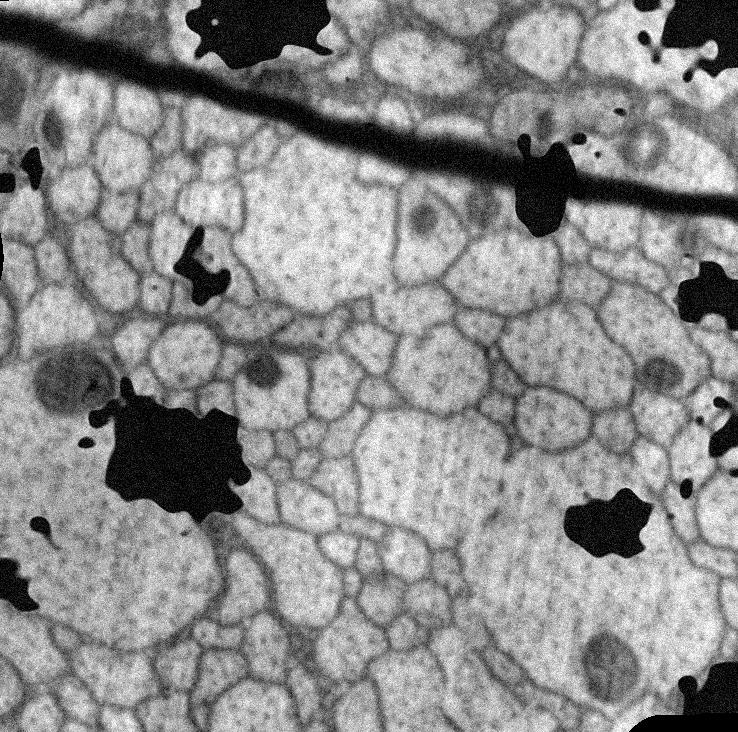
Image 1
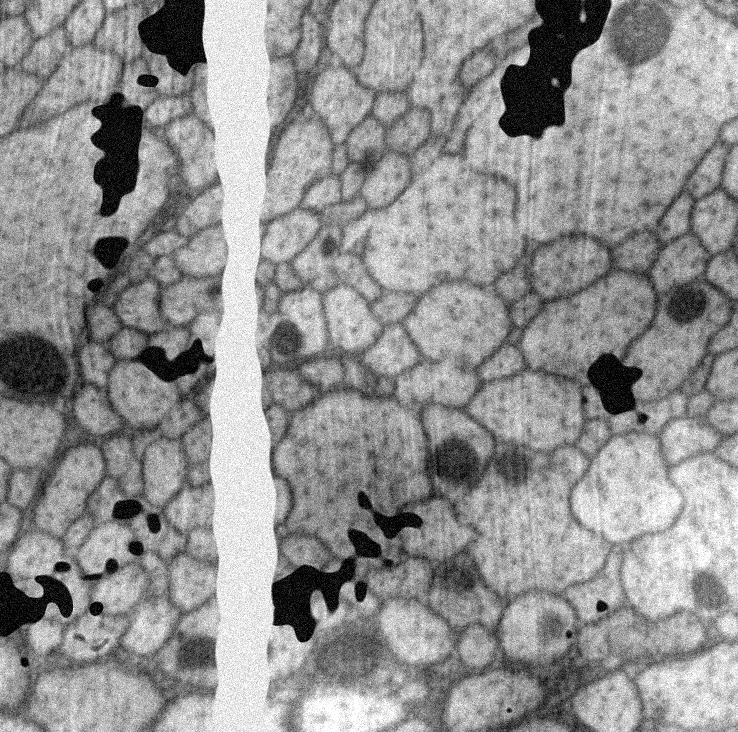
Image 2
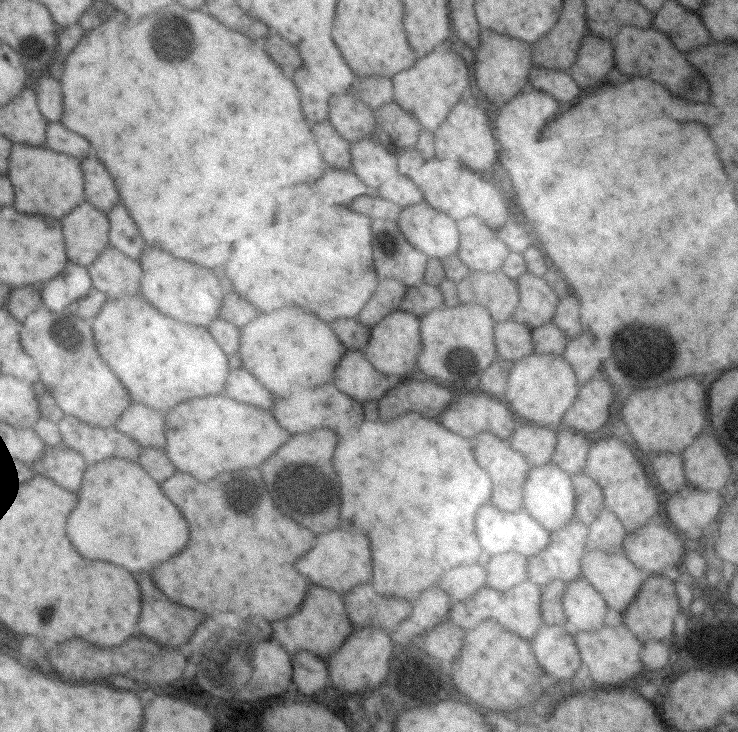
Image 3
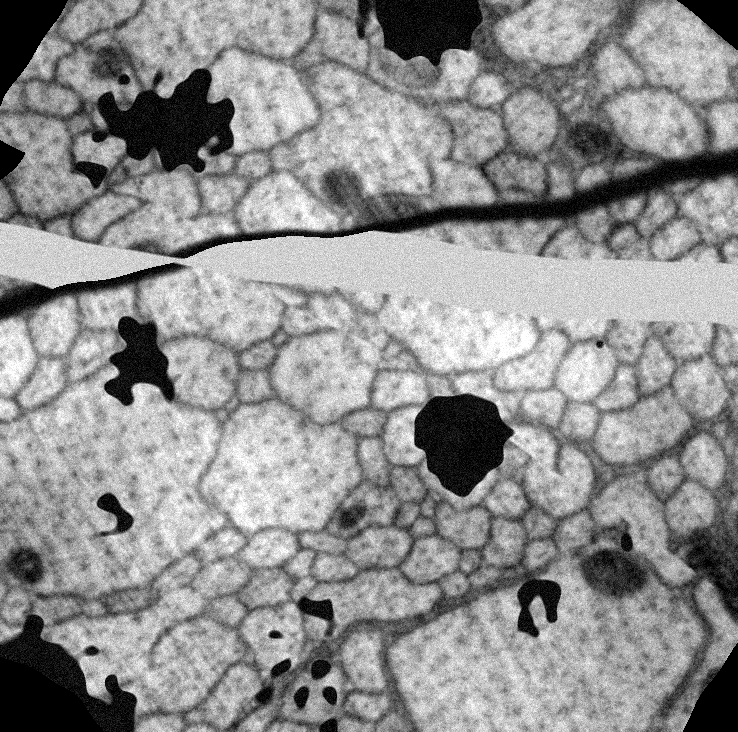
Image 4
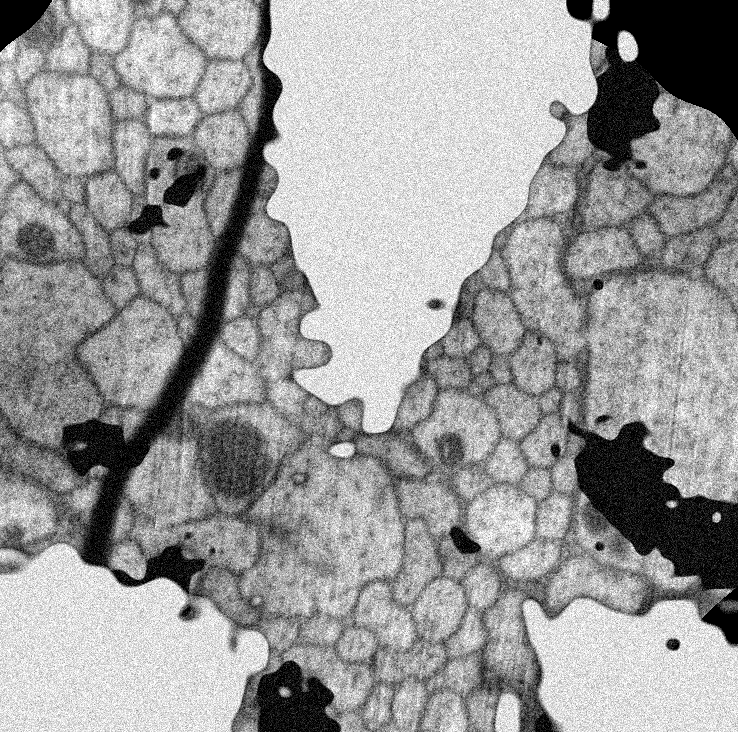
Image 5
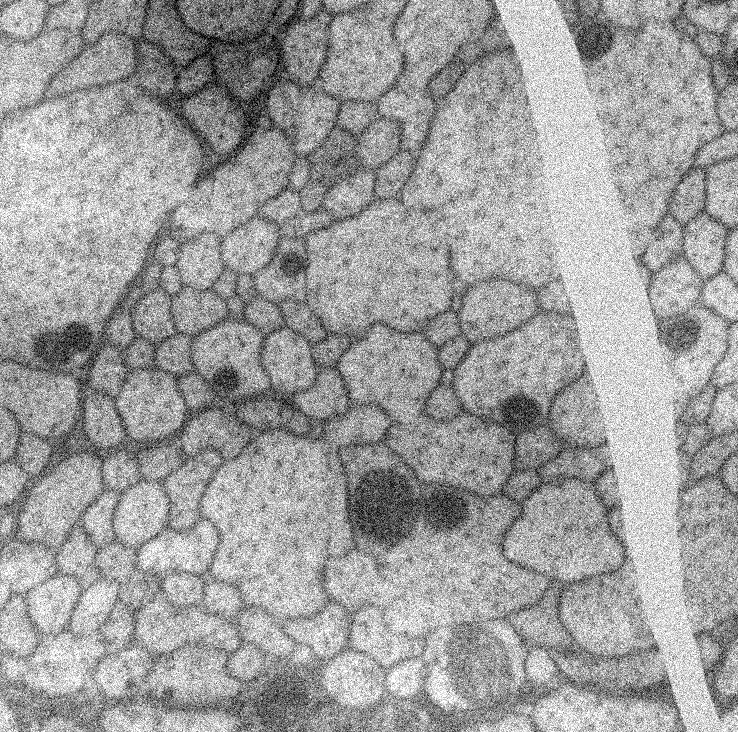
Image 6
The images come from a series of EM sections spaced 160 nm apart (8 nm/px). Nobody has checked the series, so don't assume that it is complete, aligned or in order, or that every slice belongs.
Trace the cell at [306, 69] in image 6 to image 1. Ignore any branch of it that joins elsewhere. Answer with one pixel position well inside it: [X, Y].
[357, 724]

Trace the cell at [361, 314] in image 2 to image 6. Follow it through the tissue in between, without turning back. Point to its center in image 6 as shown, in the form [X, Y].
[287, 358]

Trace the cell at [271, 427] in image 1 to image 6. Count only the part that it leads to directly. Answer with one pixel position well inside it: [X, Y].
[228, 357]

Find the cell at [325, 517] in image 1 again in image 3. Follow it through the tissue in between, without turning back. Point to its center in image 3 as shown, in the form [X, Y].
[431, 231]

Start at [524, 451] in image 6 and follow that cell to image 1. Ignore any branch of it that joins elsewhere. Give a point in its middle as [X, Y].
[584, 283]

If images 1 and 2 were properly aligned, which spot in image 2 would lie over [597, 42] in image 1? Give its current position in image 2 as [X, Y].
[671, 692]

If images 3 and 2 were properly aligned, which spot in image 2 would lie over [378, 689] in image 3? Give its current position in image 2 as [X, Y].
[393, 667]

